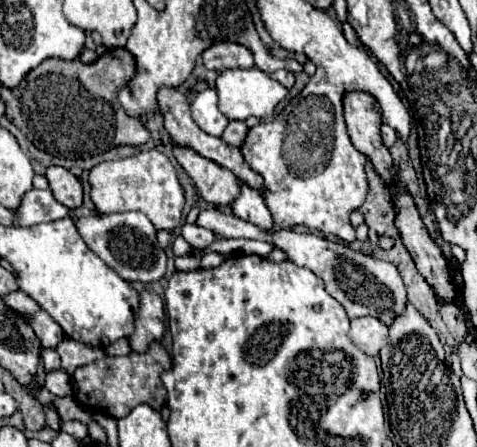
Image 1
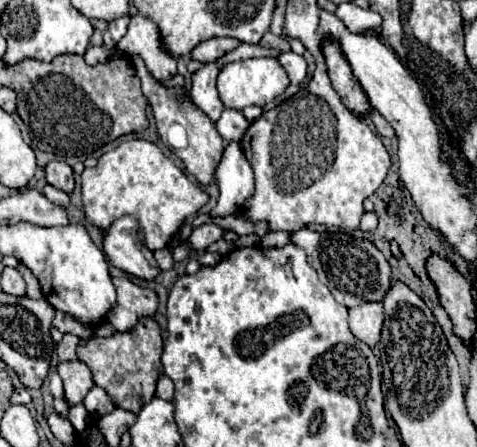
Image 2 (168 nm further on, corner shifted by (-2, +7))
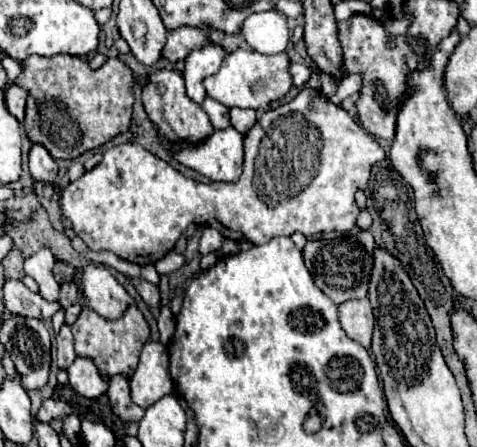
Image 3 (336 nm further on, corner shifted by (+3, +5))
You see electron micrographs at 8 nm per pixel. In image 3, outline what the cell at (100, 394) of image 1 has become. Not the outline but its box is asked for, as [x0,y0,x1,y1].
[72,306,150,380]

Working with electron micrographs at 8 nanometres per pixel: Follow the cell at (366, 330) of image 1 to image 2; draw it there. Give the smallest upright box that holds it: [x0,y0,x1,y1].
[349,302,383,348]

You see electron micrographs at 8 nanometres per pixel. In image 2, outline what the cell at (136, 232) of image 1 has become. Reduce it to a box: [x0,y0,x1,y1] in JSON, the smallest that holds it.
[103,216,159,282]

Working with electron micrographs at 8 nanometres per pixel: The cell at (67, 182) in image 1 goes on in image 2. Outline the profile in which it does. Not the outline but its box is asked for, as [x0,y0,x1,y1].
[45,162,75,194]

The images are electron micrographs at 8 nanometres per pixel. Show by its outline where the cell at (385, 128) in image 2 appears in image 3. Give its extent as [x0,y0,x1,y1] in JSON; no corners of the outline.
[338,14,420,140]

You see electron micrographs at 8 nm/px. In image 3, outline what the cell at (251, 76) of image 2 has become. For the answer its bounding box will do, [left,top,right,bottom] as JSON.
[204,50,292,108]

